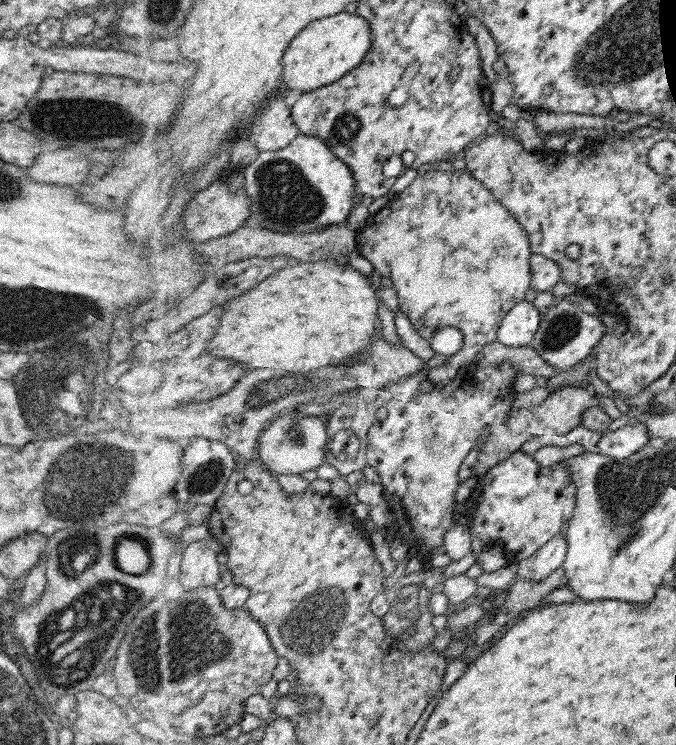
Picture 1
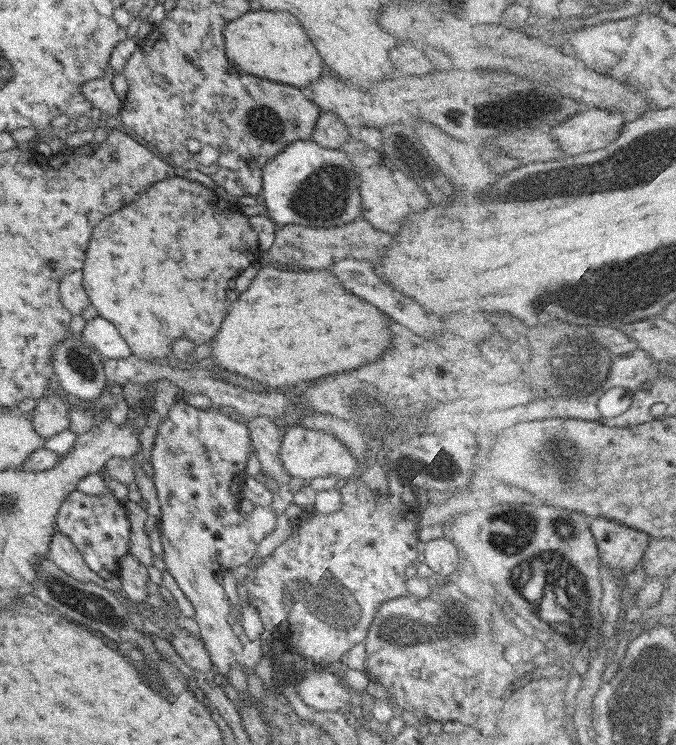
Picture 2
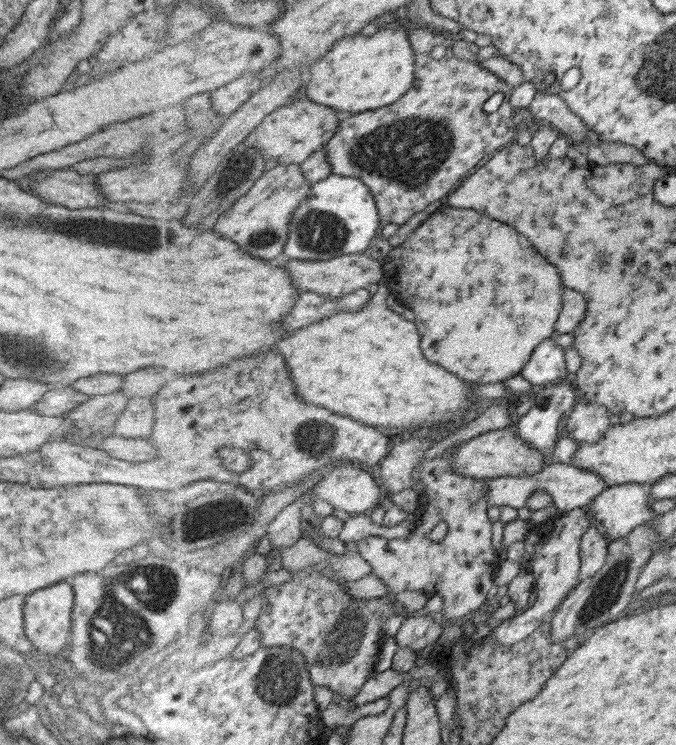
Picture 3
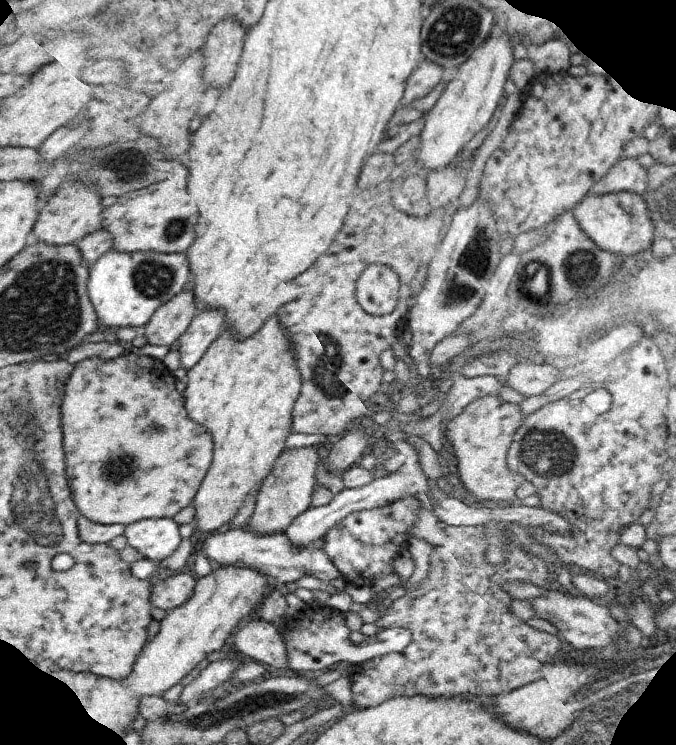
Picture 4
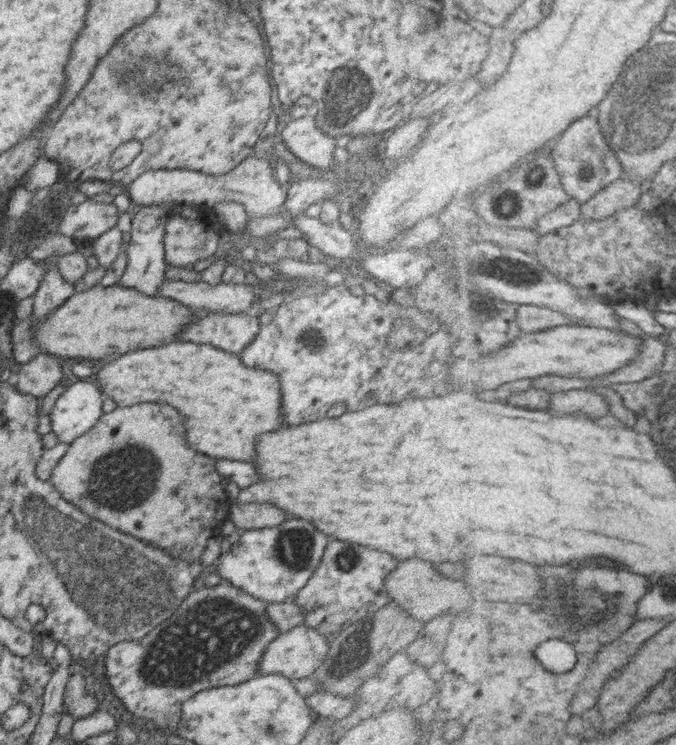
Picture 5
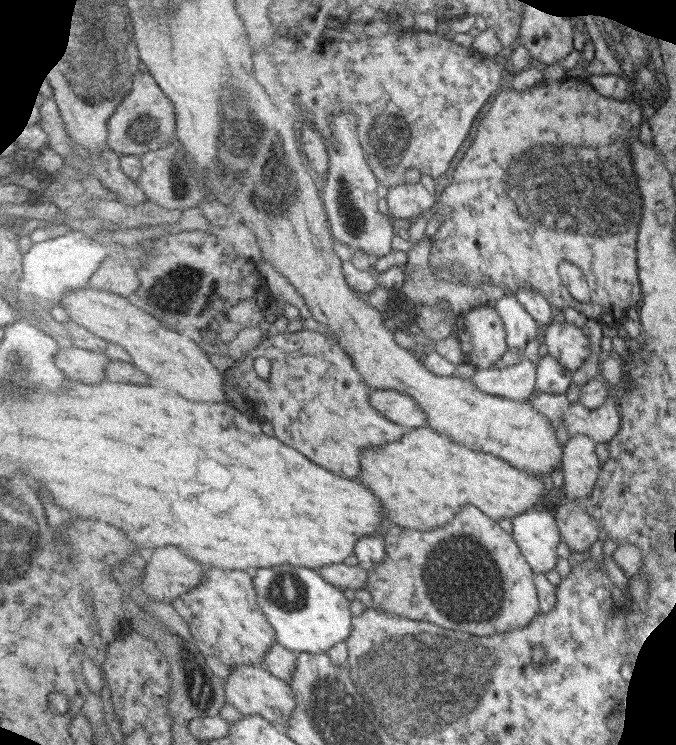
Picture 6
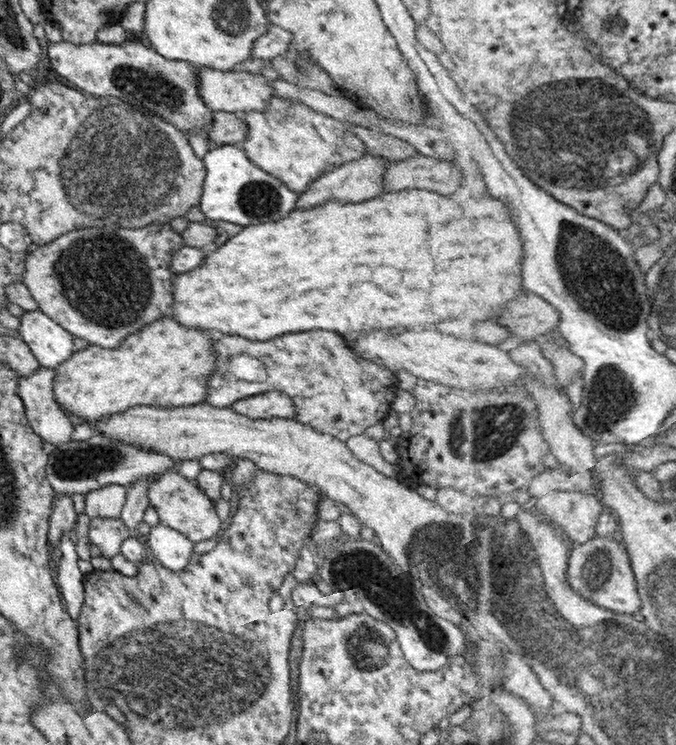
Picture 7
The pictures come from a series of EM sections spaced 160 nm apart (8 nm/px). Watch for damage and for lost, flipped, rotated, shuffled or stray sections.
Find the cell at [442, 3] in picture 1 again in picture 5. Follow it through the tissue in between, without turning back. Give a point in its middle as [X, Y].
[216, 638]

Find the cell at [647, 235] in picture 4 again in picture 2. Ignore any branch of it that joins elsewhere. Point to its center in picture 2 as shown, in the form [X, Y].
[623, 548]

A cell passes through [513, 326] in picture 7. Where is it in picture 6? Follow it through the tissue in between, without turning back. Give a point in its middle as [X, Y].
[84, 365]

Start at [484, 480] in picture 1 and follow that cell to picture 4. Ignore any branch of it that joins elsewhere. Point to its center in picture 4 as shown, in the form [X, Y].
[318, 639]

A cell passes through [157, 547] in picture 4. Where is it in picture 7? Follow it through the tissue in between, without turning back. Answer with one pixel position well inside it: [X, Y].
[51, 345]

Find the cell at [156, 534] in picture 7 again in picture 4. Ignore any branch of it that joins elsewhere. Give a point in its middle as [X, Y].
[273, 556]

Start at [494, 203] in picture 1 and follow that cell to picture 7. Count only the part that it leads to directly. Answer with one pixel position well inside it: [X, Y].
[100, 285]

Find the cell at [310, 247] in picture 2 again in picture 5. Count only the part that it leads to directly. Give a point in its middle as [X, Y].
[250, 516]

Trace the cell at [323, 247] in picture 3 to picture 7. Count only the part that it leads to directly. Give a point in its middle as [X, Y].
[234, 192]

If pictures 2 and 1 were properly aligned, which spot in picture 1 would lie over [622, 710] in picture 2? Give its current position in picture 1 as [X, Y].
[30, 736]

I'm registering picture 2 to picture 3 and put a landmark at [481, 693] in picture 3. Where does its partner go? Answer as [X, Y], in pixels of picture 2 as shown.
[175, 668]

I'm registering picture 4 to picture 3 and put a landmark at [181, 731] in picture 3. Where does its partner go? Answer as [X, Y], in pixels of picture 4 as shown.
[644, 387]

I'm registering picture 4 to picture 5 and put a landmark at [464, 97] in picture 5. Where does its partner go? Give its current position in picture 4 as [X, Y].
[607, 358]

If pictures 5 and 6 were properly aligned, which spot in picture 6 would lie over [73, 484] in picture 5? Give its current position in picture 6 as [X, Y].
[503, 603]

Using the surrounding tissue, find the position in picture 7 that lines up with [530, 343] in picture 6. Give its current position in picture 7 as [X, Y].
[147, 522]

